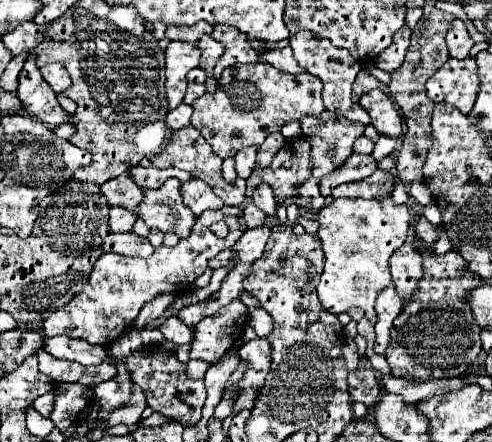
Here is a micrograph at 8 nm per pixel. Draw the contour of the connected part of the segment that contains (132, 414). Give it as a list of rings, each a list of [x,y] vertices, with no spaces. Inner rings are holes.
[[[139,386],[133,388],[133,396],[131,396],[131,402],[123,408],[117,408],[111,412],[107,424],[109,426],[115,426],[115,424],[135,424],[141,420],[141,412],[145,410],[145,396],[143,396],[143,390]]]

